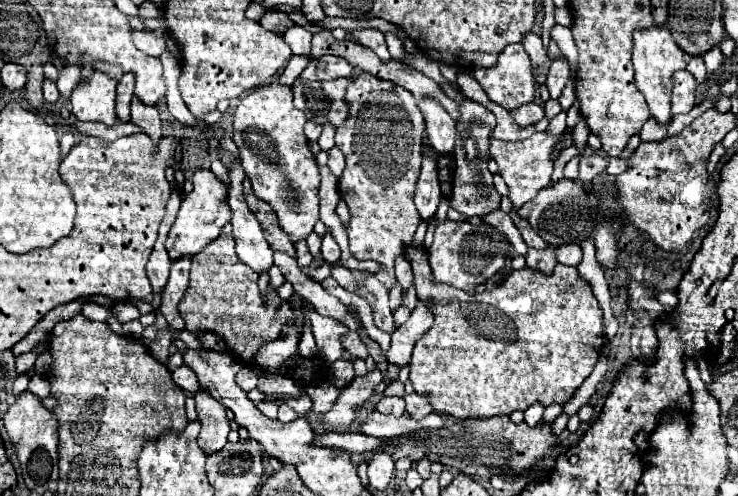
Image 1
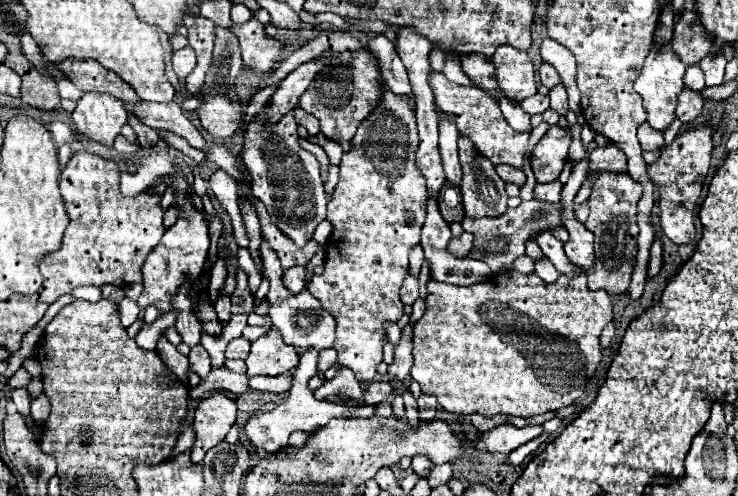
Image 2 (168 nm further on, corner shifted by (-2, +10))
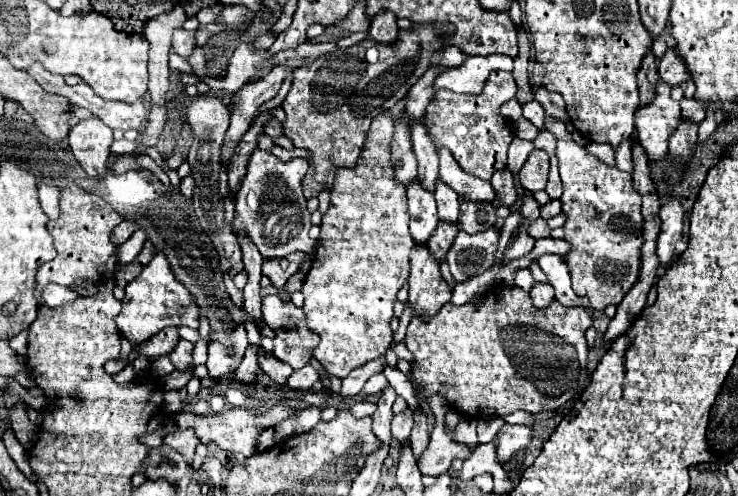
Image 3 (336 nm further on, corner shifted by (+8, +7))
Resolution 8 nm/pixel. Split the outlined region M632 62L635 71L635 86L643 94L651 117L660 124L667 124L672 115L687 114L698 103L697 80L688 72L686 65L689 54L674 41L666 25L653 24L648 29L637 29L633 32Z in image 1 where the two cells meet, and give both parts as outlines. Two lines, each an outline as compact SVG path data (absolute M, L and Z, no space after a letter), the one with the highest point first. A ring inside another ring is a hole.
M655 23L648 29L637 29L633 32L633 44L632 62L635 71L635 86L646 99L651 117L654 117L660 124L667 124L673 115L671 113L673 75L678 70L686 69L690 56L674 41L666 25Z
M678 70L672 78L671 113L687 114L698 103L697 80L688 70Z

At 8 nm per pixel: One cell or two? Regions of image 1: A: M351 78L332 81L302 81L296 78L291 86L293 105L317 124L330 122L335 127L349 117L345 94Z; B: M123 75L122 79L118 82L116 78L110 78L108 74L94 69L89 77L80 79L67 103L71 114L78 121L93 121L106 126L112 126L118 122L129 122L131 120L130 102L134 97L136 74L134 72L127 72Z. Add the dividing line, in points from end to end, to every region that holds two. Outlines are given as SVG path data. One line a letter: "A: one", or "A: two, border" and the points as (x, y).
A: one
B: two, border (119, 82), (116, 86), (114, 101), (118, 121)

